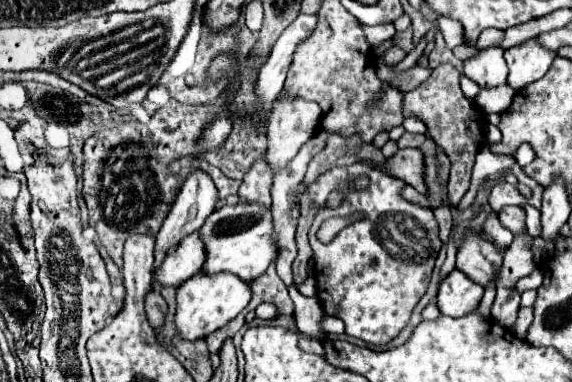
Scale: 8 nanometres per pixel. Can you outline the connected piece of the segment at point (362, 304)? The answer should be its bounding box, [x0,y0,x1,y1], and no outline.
[309,164,441,344]

